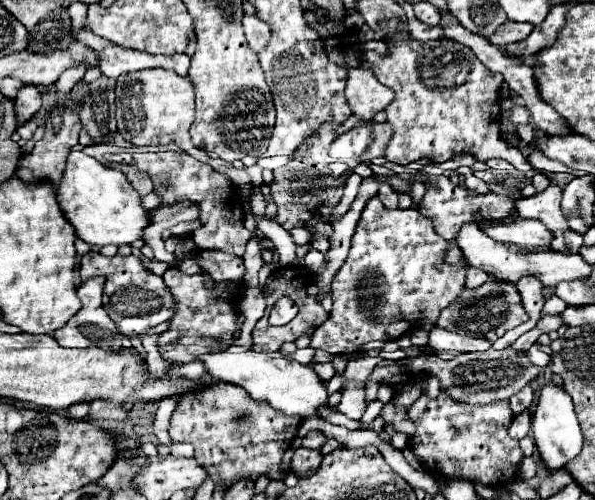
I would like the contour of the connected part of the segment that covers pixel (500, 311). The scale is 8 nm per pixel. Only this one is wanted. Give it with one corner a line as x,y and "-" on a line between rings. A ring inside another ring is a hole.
489,279
487,283
475,287
475,289
463,289
463,293
453,301
449,307
445,307
437,319
437,327
455,331
455,333
471,333
475,337
483,337
489,343
503,337
509,329
525,323
529,317
523,309
523,303
519,297
509,295
509,291
517,291
515,283
509,281
495,281

